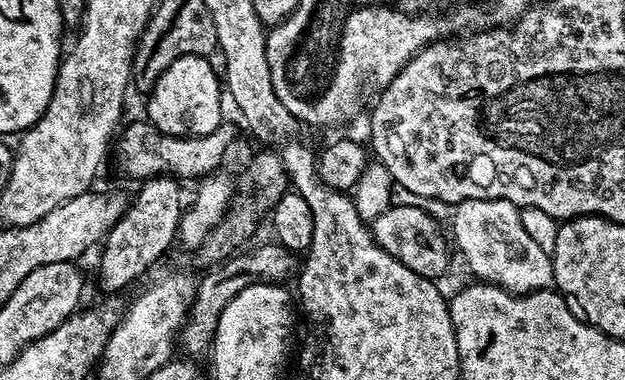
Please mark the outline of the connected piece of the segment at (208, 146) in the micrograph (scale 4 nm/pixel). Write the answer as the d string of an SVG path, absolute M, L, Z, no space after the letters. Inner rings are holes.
M141 120L135 121L134 124L126 123L125 133L123 128L115 144L118 166L131 179L137 180L136 182L147 181L152 176L171 176L181 182L200 181L202 176L208 176L209 173L216 172L222 167L221 159L233 144L233 128L229 122L223 122L215 130L211 130L211 134L172 136L166 132L160 132L154 124Z

